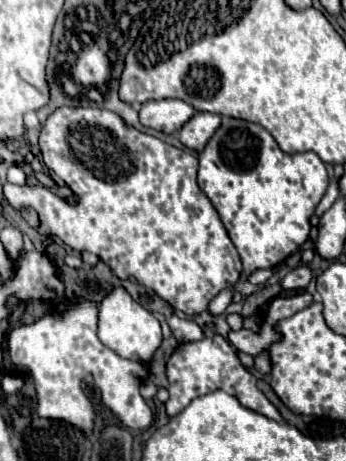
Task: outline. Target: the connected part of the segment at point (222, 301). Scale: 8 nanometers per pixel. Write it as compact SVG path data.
M229 287L229 289L221 291L217 297L213 297L213 299L209 301L207 313L209 313L209 315L213 315L213 317L223 315L223 313L225 313L225 309L227 309L227 305L231 303L231 295L233 295L233 287Z

